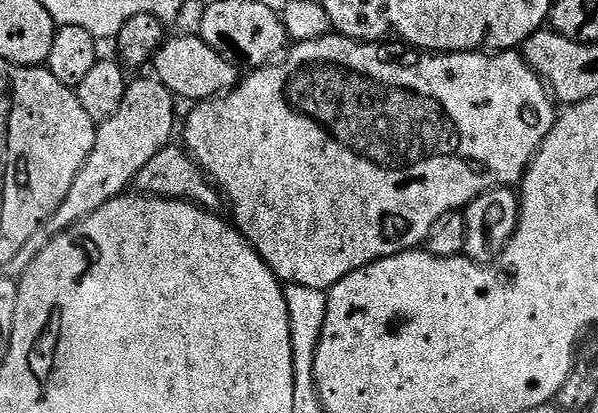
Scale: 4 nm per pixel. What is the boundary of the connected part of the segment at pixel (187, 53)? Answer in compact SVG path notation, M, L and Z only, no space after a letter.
M183 34L180 38L168 37L164 41L163 47L155 53L153 59L154 77L165 84L165 88L169 88L176 99L188 98L191 104L218 98L220 94L230 94L241 81L240 67L225 60L225 56L213 52L213 48L209 48L203 38L191 34Z

